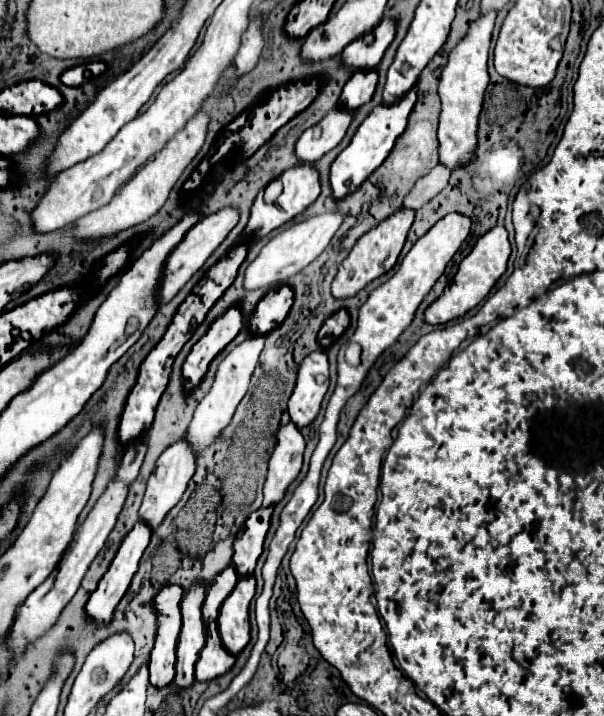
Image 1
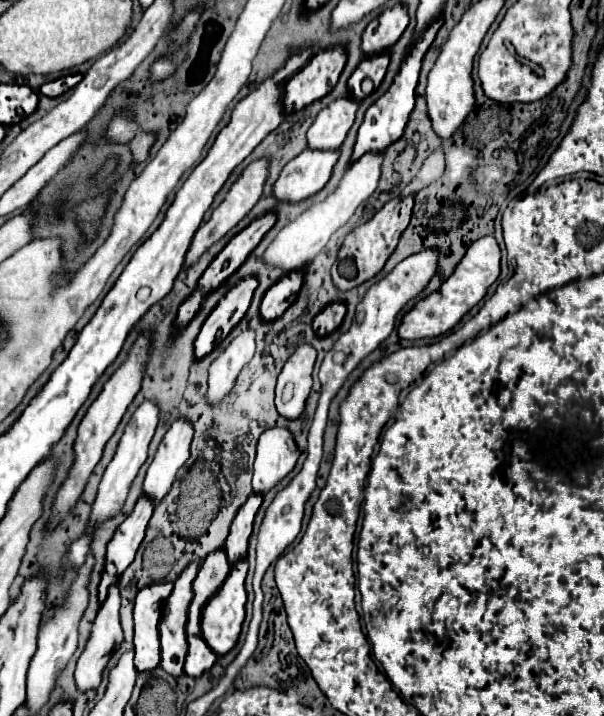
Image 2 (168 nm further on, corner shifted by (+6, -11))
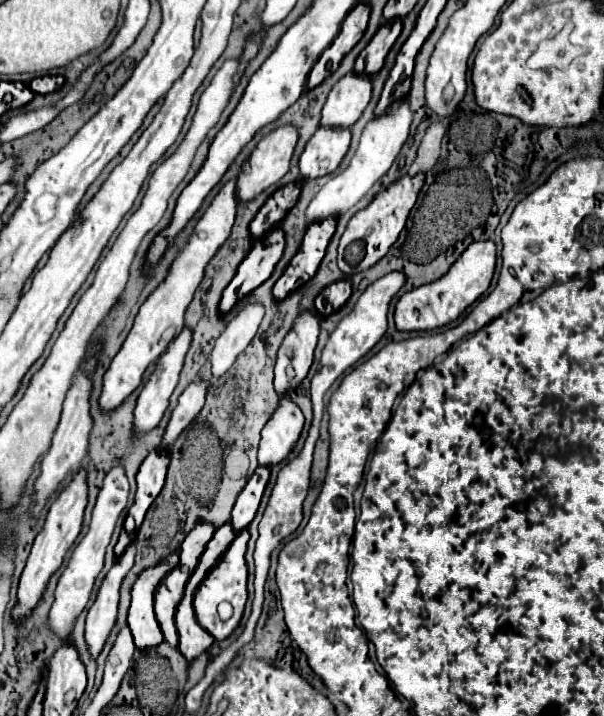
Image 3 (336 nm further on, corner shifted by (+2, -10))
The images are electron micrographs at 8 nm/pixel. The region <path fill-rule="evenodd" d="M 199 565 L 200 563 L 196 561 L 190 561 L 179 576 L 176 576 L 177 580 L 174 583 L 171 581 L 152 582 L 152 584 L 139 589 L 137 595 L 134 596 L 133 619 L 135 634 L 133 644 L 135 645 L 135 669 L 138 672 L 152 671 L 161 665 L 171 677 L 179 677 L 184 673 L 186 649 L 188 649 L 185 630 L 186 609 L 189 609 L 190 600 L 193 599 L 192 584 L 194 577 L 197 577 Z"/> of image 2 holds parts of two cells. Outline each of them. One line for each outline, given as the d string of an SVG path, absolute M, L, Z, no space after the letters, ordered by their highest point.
M190 561L185 569L176 576L173 591L164 600L161 620L158 624L158 639L161 643L161 663L171 677L184 673L186 657L186 609L193 599L193 579L197 577L200 563Z
M171 581L152 582L134 596L134 663L138 672L152 671L161 663L158 624L164 600L173 591Z

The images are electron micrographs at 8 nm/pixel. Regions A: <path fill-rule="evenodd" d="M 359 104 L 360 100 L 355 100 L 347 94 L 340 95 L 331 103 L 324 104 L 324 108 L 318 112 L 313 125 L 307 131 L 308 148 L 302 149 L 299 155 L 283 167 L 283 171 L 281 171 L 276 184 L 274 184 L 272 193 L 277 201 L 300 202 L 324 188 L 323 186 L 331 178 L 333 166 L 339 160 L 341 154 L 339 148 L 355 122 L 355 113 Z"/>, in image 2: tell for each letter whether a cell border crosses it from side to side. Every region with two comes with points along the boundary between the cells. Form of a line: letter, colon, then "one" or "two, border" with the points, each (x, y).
A: two, border (308, 148), (323, 148), (338, 149)

